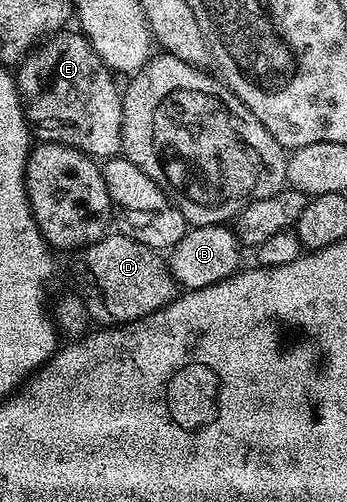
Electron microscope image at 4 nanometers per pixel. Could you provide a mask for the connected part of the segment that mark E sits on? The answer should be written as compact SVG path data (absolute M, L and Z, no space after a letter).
M64 30L59 34L46 40L36 51L24 57L22 63L19 65L18 71L18 87L20 89L21 97L24 103L32 102L32 106L27 109L29 121L34 125L34 132L41 141L49 144L65 144L71 148L77 148L80 152L85 152L87 156L93 158L116 158L121 155L122 149L120 143L122 142L122 118L124 117L124 102L122 99L121 89L116 89L116 84L113 73L104 65L102 58L92 49L92 44L84 36L83 32L79 30Z

